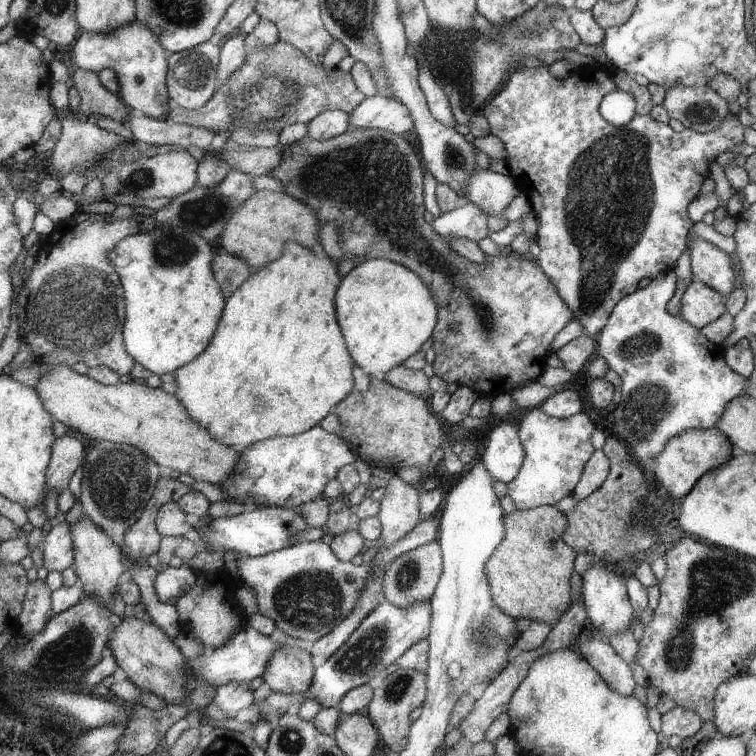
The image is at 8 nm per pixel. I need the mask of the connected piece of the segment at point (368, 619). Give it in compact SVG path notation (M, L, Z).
M389 602L379 604L357 624L353 634L345 640L345 644L341 644L333 652L333 656L329 656L325 664L317 668L313 676L313 684L309 684L305 692L281 694L281 692L271 692L263 688L253 702L253 712L255 712L253 720L271 722L271 718L275 716L281 718L283 714L289 712L291 706L295 704L303 706L307 698L317 700L321 704L321 710L335 708L335 706L339 708L341 700L345 700L345 696L353 692L353 688L365 686L375 676L385 676L385 668L389 668L389 664L395 664L399 656L405 656L405 652L409 652L409 648L413 648L415 644L421 644L421 640L429 640L431 622L433 622L433 614L431 614L429 602L411 604L409 608L397 608Z

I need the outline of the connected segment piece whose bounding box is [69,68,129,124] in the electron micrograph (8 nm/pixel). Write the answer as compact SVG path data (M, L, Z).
M69 68L69 80L73 88L77 90L81 104L77 116L89 116L89 114L99 114L103 118L111 118L119 124L125 122L125 116L129 108L125 108L119 98L111 92L107 92L101 84L95 72L91 70L81 70L81 68Z

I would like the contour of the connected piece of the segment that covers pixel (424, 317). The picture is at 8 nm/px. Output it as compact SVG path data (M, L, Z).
M363 260L345 274L341 288L337 288L337 322L341 324L345 346L349 346L349 358L353 358L353 364L369 378L381 378L385 372L401 366L401 362L415 354L431 332L435 332L437 320L439 310L429 286L425 286L413 270L389 260Z

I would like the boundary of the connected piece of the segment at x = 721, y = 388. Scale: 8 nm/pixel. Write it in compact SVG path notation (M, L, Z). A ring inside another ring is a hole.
M673 270L659 272L645 288L625 296L611 310L607 324L595 338L595 352L605 360L607 370L613 370L621 378L621 402L613 410L613 428L609 434L617 436L629 448L631 460L643 470L653 468L653 458L661 454L669 438L687 430L713 428L721 418L725 404L745 394L745 380L727 368L723 348L711 344L697 328L665 310L675 294L675 284L677 278Z

